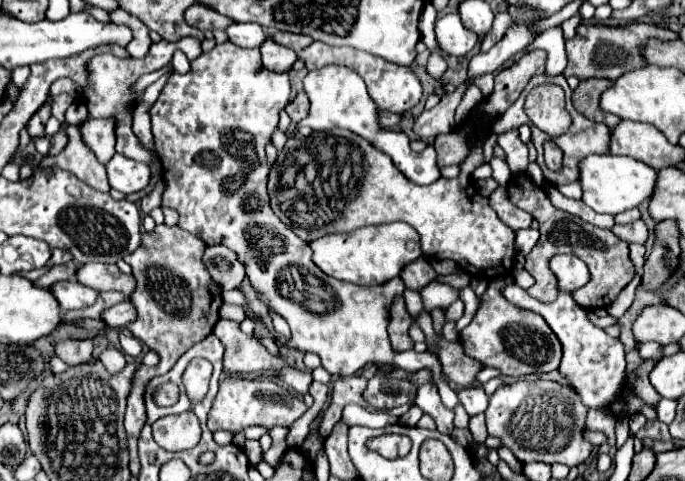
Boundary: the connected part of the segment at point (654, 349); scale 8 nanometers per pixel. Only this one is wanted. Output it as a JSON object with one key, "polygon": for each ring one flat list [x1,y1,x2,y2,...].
{"polygon":[[642,344,640,346,640,356,642,358,652,358,652,360,660,360,662,358,662,346,660,344]]}

